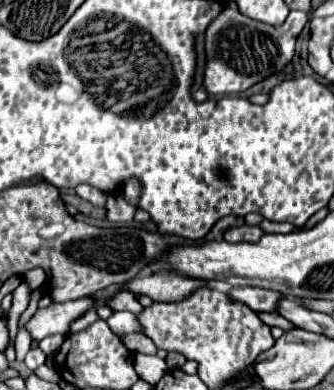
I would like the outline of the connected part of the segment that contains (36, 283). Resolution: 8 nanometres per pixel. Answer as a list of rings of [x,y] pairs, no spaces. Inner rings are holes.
[[[35,268],[26,272],[23,276],[23,280],[28,282],[30,288],[38,289],[44,284],[46,280],[46,274],[43,269]]]

